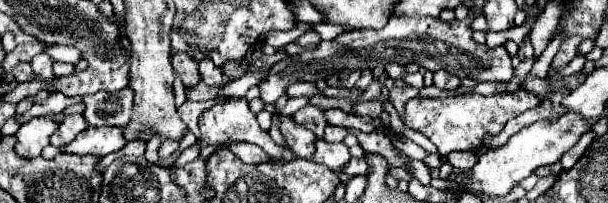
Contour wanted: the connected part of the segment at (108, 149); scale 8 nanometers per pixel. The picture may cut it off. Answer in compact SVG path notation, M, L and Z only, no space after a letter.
M88 127L86 131L80 132L72 143L62 147L62 151L72 155L104 157L108 153L120 151L124 145L126 139L120 127Z

